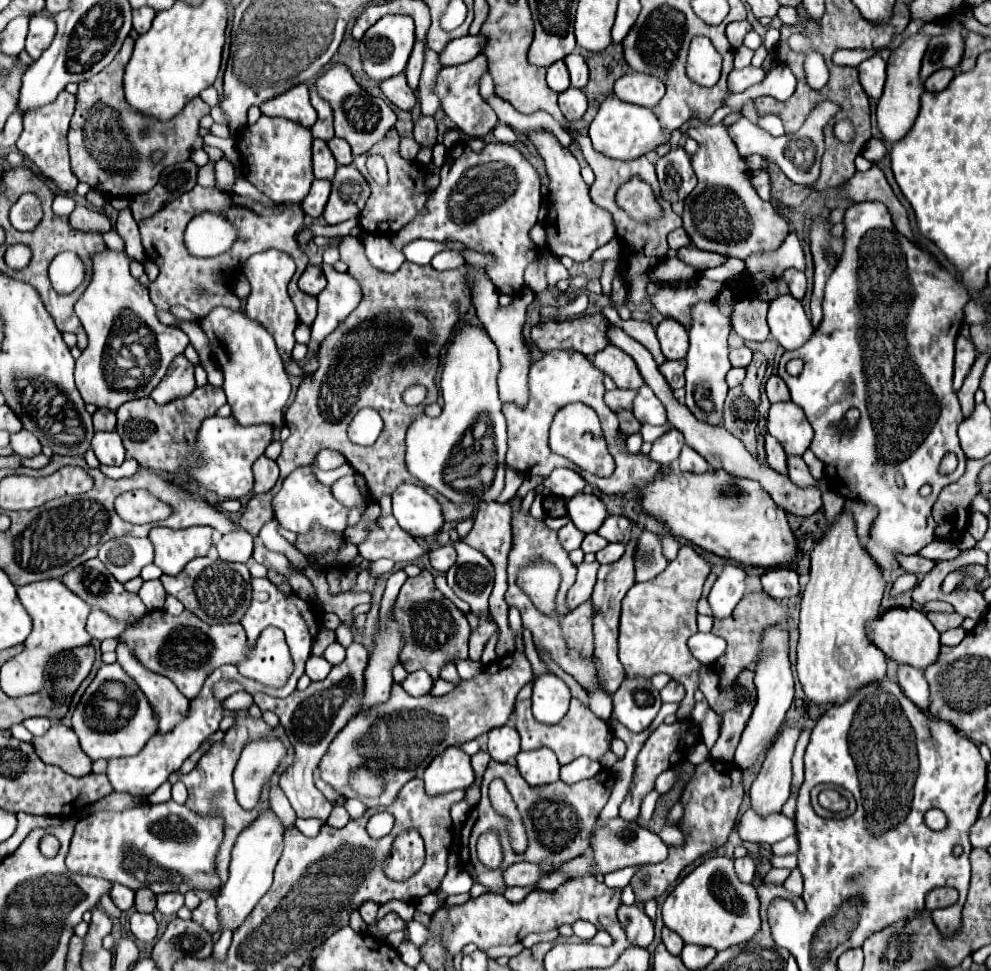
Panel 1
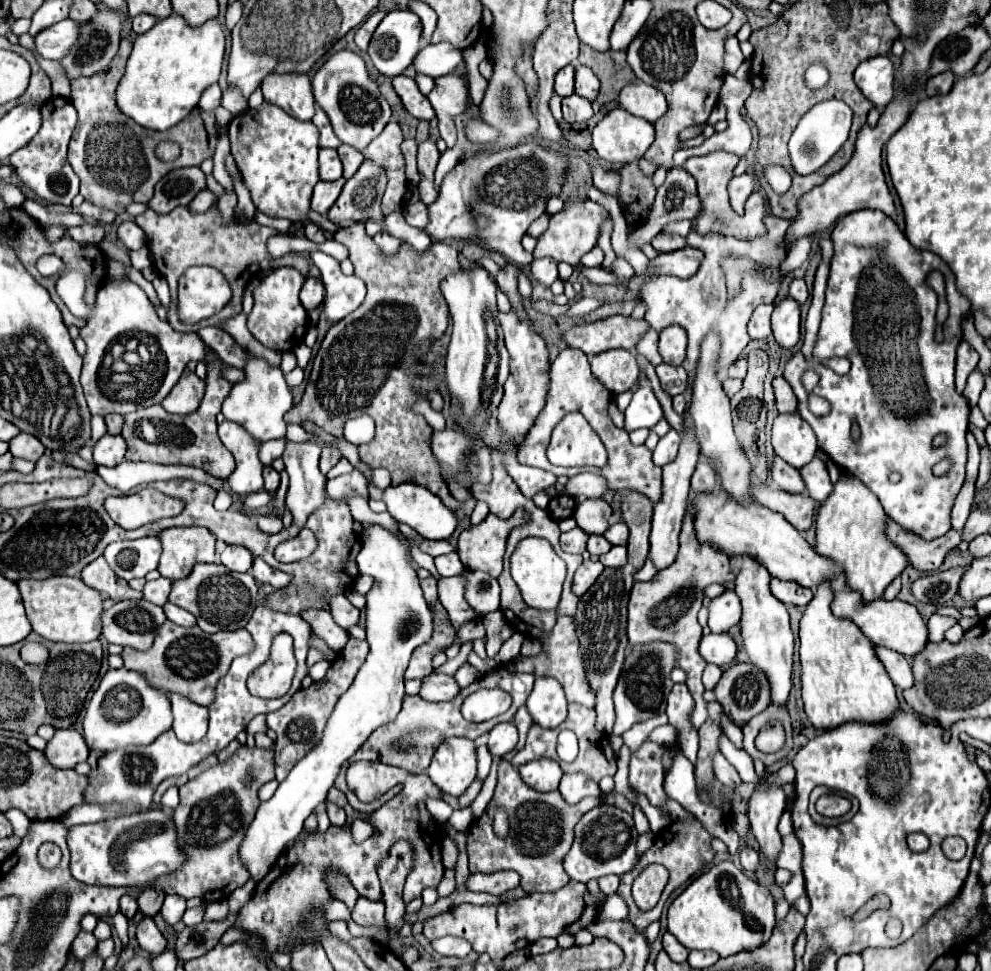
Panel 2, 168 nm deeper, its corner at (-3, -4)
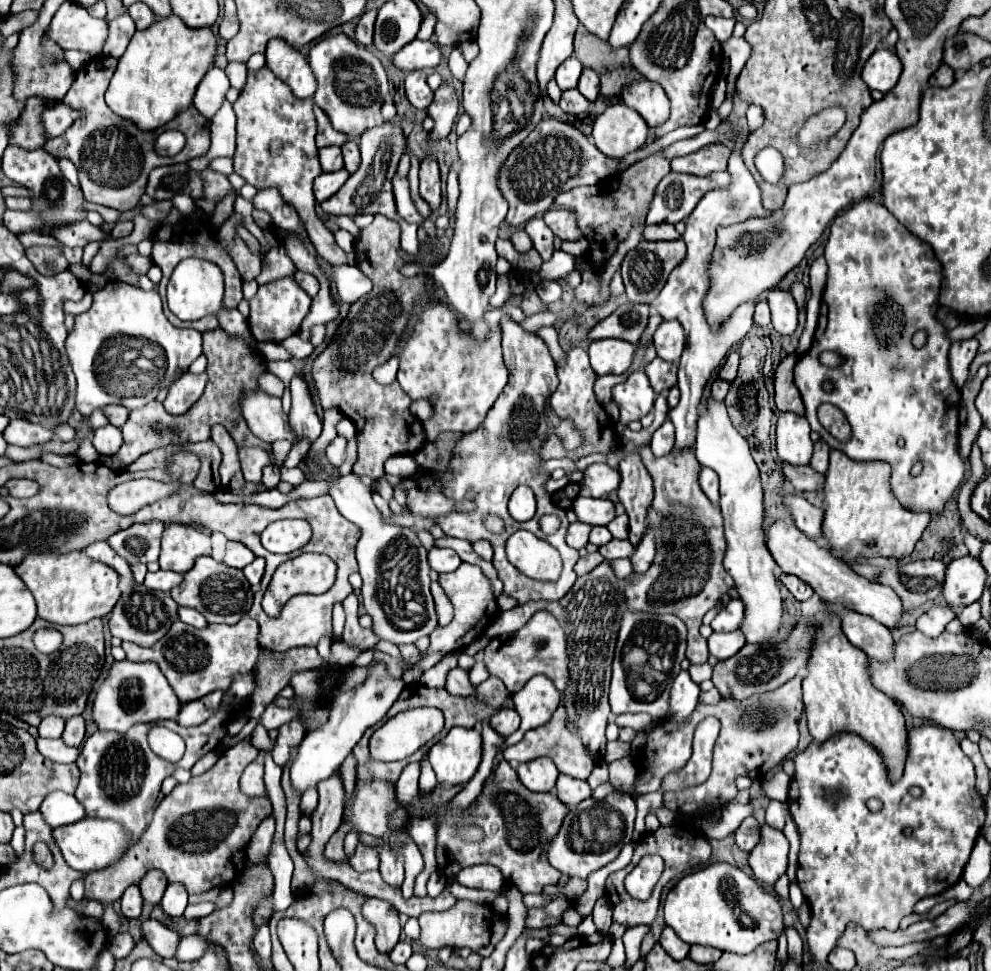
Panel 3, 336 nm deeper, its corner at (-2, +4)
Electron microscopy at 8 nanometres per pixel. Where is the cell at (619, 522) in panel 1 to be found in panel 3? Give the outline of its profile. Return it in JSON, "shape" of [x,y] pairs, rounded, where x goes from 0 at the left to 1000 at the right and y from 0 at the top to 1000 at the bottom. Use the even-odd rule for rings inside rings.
{"shape":[[[628,529],[628,531],[622,531],[616,540],[614,540],[614,546],[618,548],[620,554],[624,556],[630,556],[634,554],[634,531]]]}

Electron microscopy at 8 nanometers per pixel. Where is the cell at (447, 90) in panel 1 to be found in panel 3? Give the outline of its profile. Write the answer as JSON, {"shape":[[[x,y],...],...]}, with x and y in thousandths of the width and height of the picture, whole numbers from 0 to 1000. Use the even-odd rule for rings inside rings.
{"shape":[[[446,87],[438,95],[438,105],[432,111],[432,119],[438,124],[438,132],[432,138],[432,142],[450,142],[458,130],[458,124],[462,119],[462,101],[458,97],[458,91],[454,87]]]}

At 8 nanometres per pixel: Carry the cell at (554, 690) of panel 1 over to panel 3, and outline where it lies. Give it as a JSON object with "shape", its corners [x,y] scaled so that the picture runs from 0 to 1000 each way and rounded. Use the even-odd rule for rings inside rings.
{"shape":[[[539,696],[531,706],[517,715],[519,729],[527,739],[527,746],[519,758],[513,758],[510,763],[510,770],[513,766],[521,766],[529,754],[543,750],[555,742],[559,731],[565,725],[565,713],[559,709],[555,698],[551,696]]]}

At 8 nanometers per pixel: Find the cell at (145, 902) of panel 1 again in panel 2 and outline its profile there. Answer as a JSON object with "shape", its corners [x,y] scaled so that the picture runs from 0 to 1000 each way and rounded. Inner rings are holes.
{"shape":[[[146,915],[138,929],[140,929],[140,937],[146,941],[146,943],[156,943],[160,937],[162,937],[162,931],[164,931],[164,925],[166,921],[164,919],[158,919],[154,915]]]}

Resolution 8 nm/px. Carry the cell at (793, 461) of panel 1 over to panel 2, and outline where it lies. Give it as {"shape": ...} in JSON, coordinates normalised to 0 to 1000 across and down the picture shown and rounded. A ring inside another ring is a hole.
{"shape":[[[820,472],[814,480],[810,480],[808,484],[808,492],[812,496],[812,503],[814,503],[814,509],[818,513],[822,513],[824,517],[832,517],[837,511],[839,511],[839,505],[841,505],[841,498],[837,494],[837,488],[835,488],[835,482],[828,474]]]}

